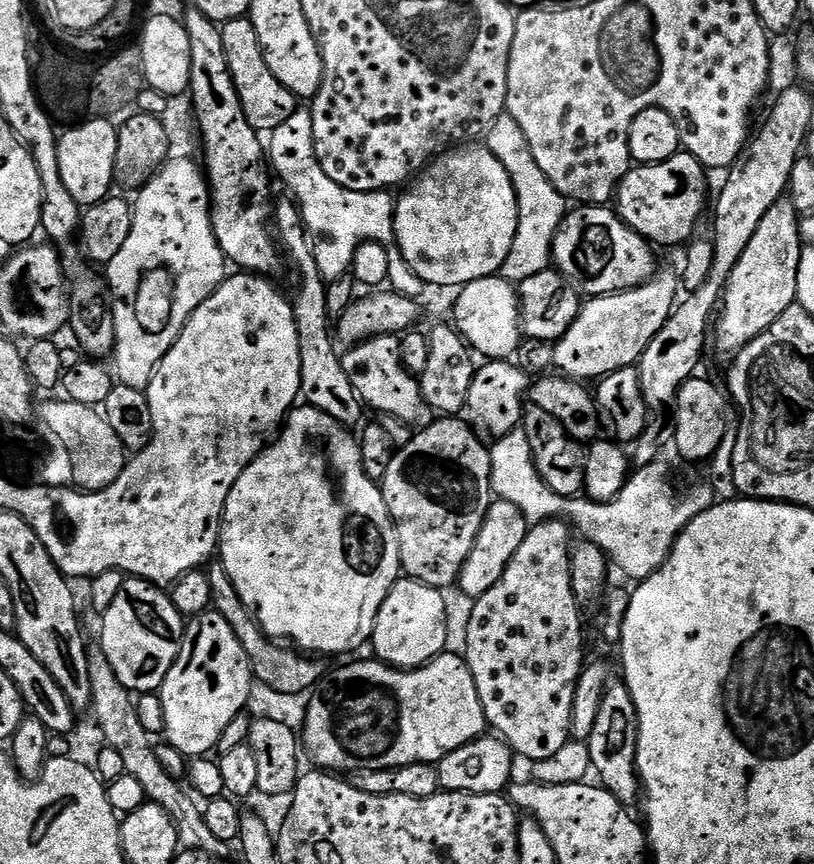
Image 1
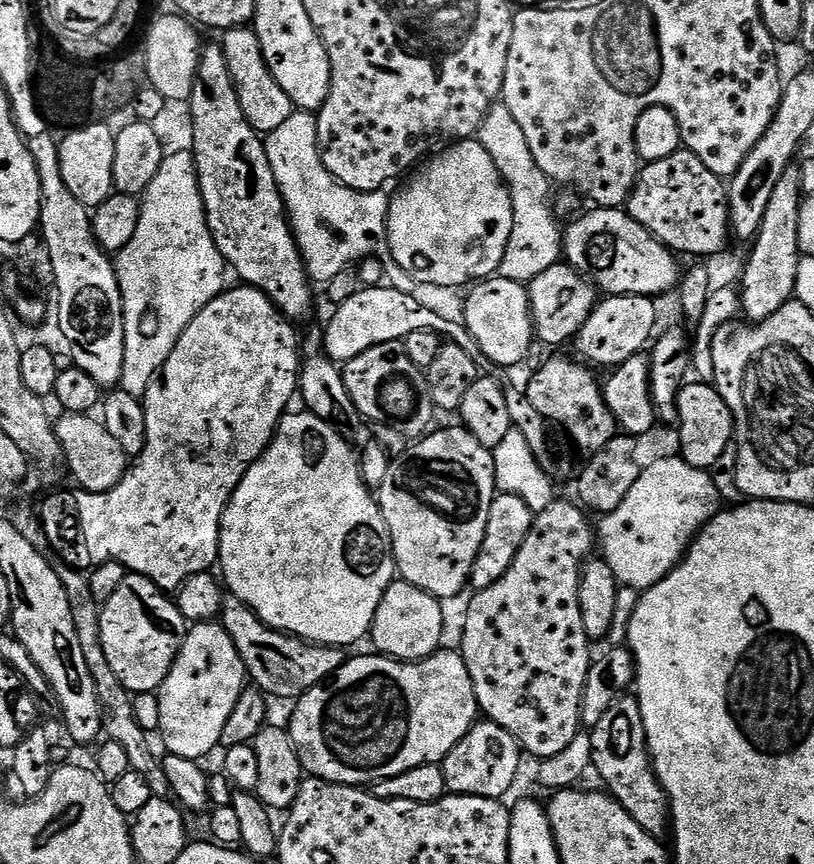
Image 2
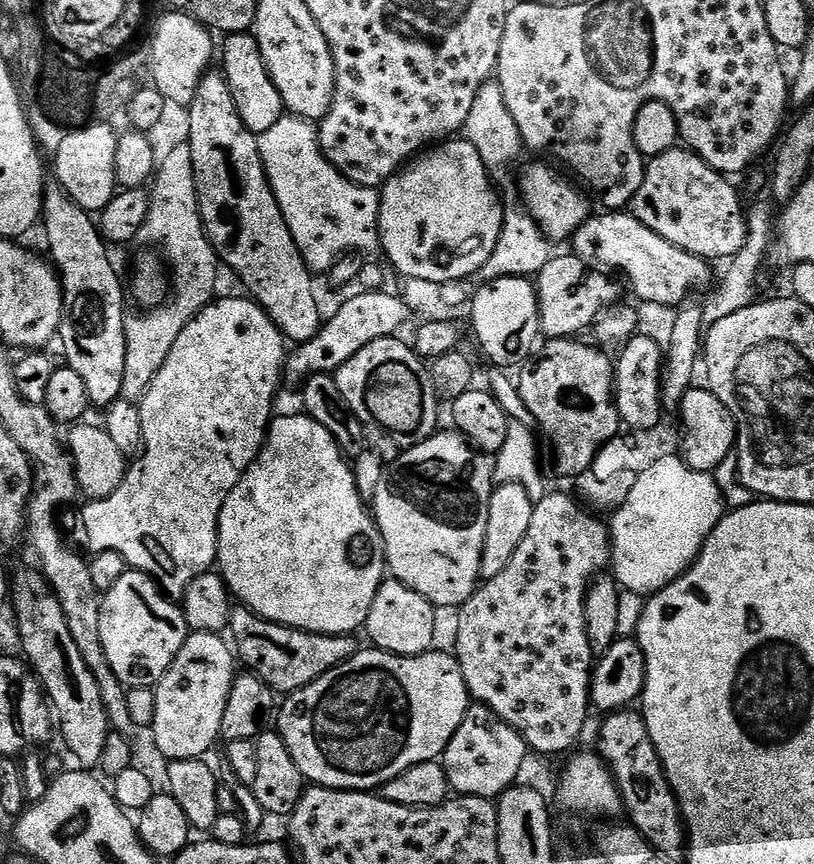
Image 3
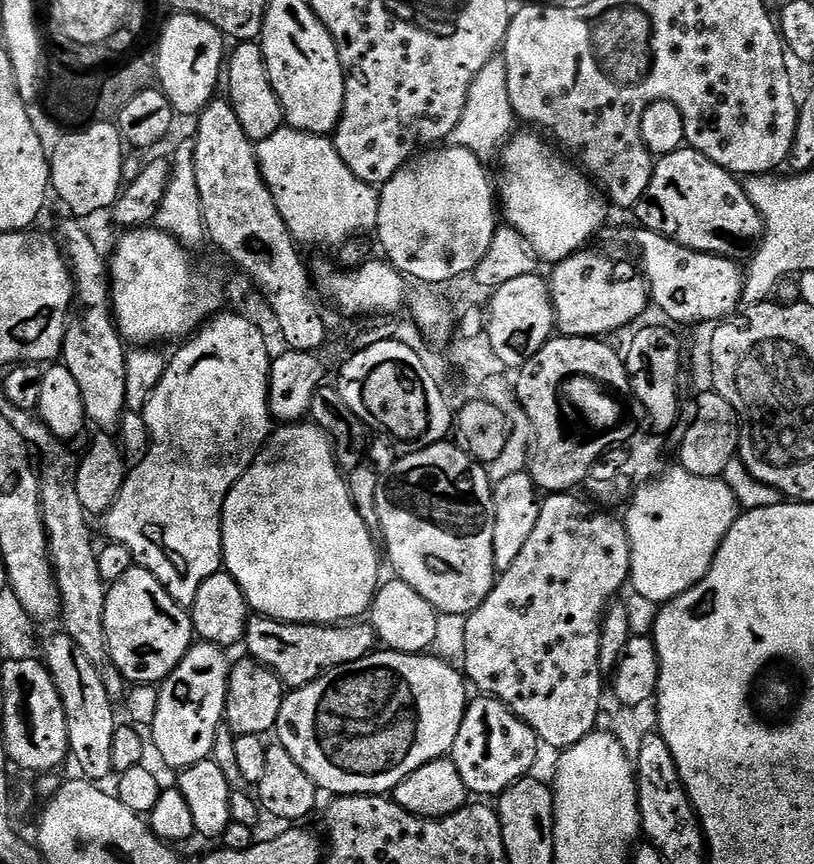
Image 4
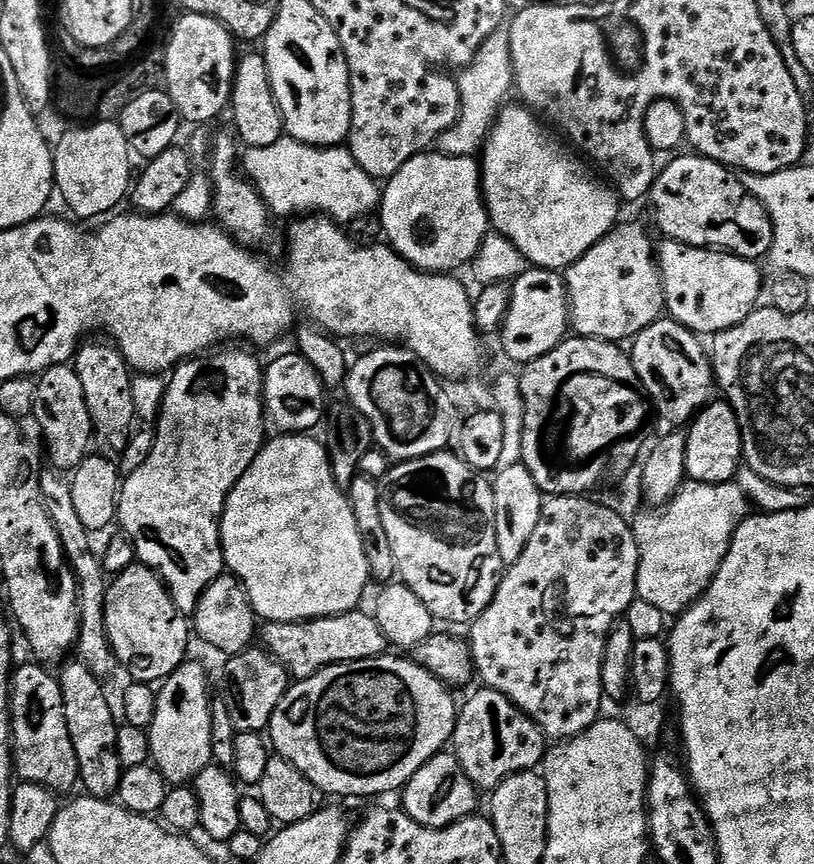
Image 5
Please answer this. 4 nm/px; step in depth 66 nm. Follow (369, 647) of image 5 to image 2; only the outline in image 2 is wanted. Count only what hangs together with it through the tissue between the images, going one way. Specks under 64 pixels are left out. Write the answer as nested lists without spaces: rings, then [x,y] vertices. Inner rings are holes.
[[[231,594],[225,595],[218,620],[224,625],[226,634],[230,634],[242,658],[247,679],[268,698],[277,696],[280,700],[295,702],[323,680],[330,679],[346,659],[343,647],[314,644],[299,636],[276,631],[269,624],[262,623],[239,598]]]

